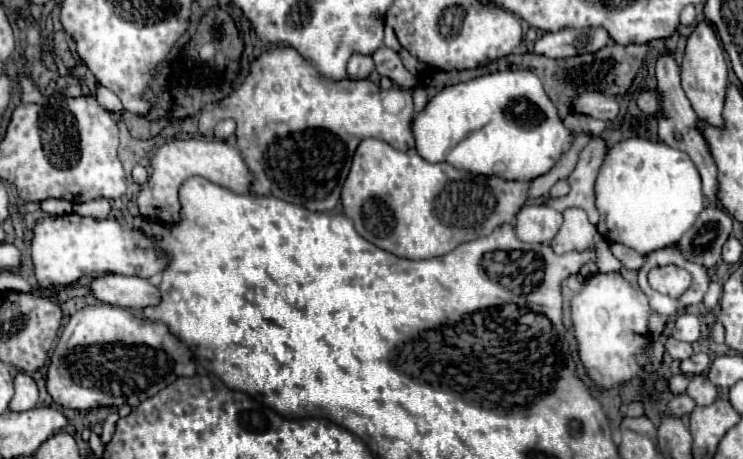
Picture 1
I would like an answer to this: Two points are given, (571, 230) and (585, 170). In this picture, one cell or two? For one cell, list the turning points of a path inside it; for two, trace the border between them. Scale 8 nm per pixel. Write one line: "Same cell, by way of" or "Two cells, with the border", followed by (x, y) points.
Two cells, with the border (563, 213), (567, 208), (577, 207), (583, 209), (587, 212), (592, 225), (598, 227)

